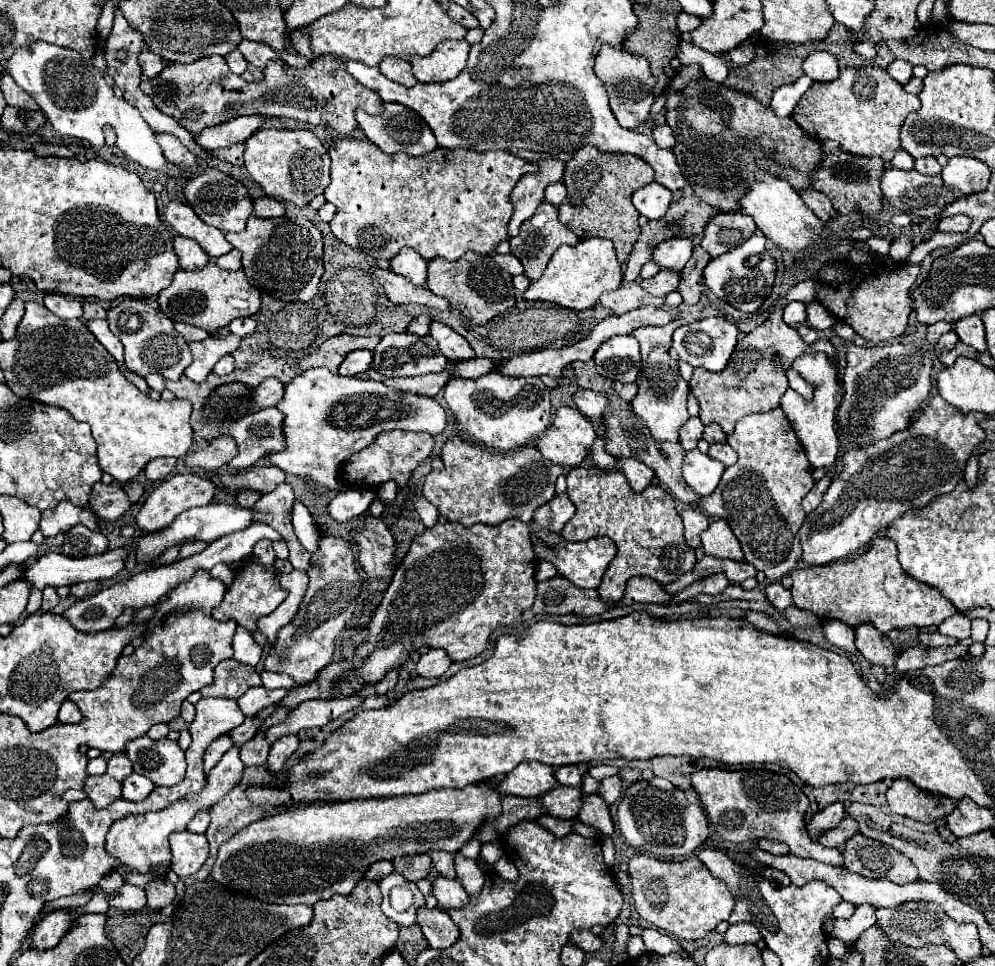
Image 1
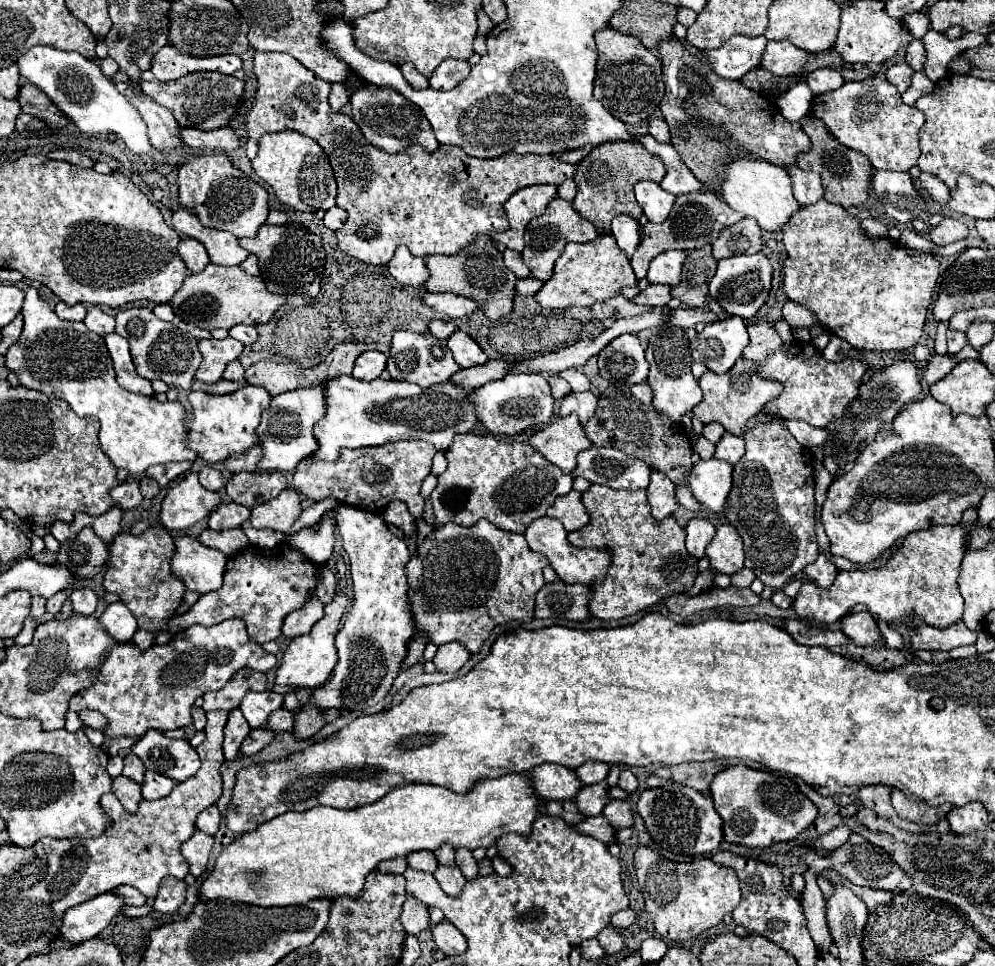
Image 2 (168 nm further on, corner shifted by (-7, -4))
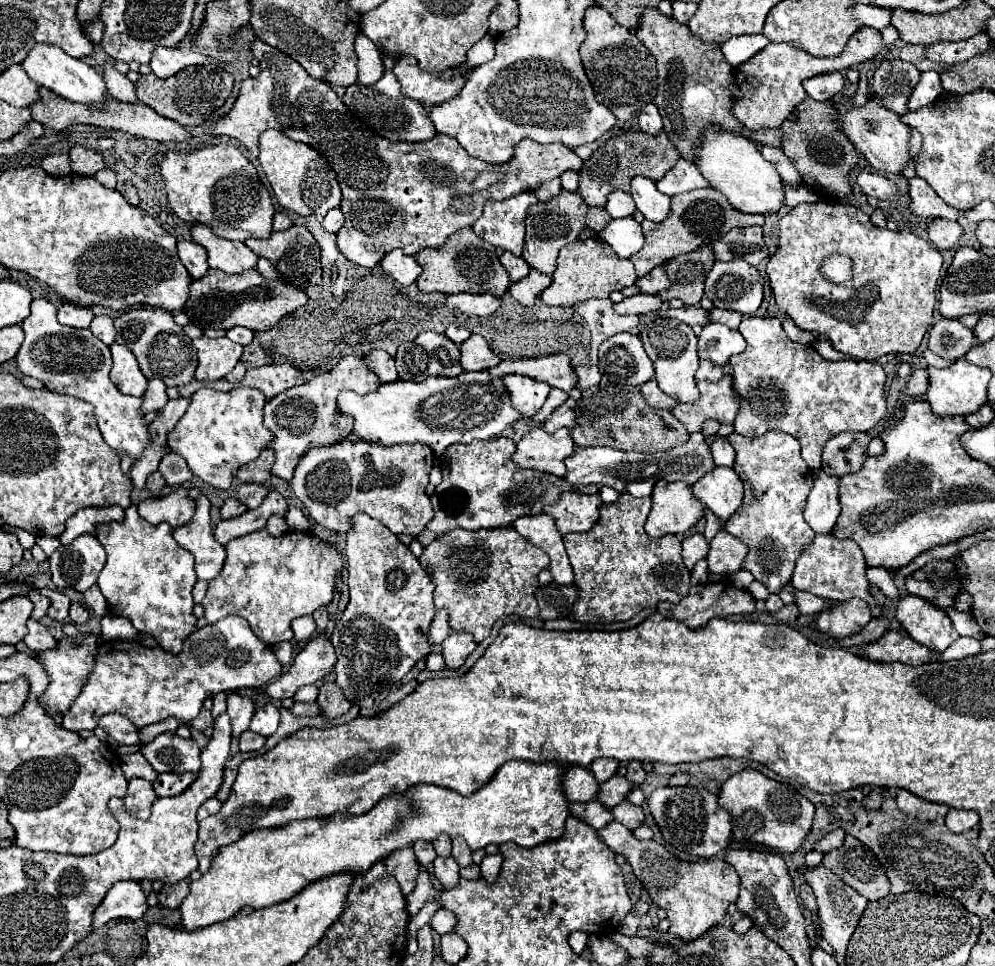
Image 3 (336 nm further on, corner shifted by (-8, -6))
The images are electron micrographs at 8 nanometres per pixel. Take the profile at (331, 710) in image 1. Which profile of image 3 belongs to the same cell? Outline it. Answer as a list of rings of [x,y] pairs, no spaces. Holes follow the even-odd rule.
[[[247,730],[247,732],[243,732],[243,734],[239,736],[239,748],[241,748],[241,752],[259,750],[259,748],[263,748],[263,744],[265,744],[265,740],[263,740],[261,736],[253,734],[251,730]]]

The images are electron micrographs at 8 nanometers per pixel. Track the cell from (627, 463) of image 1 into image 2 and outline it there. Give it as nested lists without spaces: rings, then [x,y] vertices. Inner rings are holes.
[[[656,470],[650,474],[650,484],[648,484],[646,492],[648,492],[648,502],[652,506],[652,516],[656,520],[662,520],[662,518],[674,514],[674,510],[678,508],[674,490],[676,490],[676,486],[672,482],[668,482],[666,474],[656,472]]]

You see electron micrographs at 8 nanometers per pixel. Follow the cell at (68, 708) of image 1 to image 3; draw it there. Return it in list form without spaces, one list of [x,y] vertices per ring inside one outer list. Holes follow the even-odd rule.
[[[105,714],[99,720],[99,726],[109,736],[113,736],[119,744],[139,744],[137,726],[133,726],[133,722],[129,718],[125,718],[123,714]]]

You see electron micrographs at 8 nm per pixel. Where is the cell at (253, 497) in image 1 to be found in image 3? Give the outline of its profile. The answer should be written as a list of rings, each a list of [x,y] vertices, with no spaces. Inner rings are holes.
[[[227,498],[225,500],[225,504],[223,504],[223,508],[221,508],[221,520],[229,520],[229,518],[237,518],[239,514],[243,514],[247,508],[245,508],[245,504],[241,504],[241,502],[237,502],[235,498]]]

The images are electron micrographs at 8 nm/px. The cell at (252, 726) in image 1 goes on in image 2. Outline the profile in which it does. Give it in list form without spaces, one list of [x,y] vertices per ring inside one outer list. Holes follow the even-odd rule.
[[[284,708],[272,712],[270,718],[268,718],[270,730],[292,730],[292,726],[294,726],[294,714],[284,710]]]

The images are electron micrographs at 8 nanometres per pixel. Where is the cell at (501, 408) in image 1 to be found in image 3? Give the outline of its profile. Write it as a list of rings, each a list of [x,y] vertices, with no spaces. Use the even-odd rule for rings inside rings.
[[[505,376],[503,378],[507,390],[511,392],[513,406],[523,414],[523,416],[533,416],[539,412],[543,406],[549,386],[541,380],[533,380],[529,376]]]

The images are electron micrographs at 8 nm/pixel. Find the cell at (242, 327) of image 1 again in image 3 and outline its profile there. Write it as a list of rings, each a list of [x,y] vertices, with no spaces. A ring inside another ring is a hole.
[[[233,328],[233,330],[227,330],[227,338],[241,346],[247,346],[253,340],[253,332],[245,330],[245,328]]]

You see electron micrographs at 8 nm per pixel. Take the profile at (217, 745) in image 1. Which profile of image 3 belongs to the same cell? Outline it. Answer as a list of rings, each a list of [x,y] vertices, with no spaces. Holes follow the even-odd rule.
[[[235,692],[227,694],[227,714],[231,716],[233,738],[239,738],[239,734],[249,728],[249,720],[253,712],[255,712],[255,704],[251,698],[235,694]]]

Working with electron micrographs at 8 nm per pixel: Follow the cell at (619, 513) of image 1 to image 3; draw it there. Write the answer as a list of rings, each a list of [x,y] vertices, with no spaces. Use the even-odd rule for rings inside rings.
[[[621,494],[615,504],[603,504],[597,524],[583,534],[565,534],[563,542],[567,548],[569,562],[575,572],[575,586],[579,598],[571,610],[571,618],[582,623],[612,623],[627,621],[643,608],[655,608],[659,602],[677,604],[689,592],[689,570],[681,560],[681,542],[677,536],[663,536],[661,540],[651,540],[645,530],[645,518],[651,510],[651,498],[633,498]]]

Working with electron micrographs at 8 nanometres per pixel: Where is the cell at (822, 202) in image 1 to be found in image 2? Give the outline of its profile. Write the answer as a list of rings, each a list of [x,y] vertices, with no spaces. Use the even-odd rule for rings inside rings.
[[[790,166],[786,168],[790,178],[792,178],[792,186],[794,186],[794,196],[802,206],[810,206],[816,204],[818,200],[824,198],[824,190],[820,184],[820,174],[816,172],[804,172],[798,166]]]

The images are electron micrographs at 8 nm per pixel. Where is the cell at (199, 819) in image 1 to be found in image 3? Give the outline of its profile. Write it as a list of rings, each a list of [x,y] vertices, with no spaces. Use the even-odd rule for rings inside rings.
[[[209,798],[207,802],[201,804],[201,808],[199,808],[199,812],[197,812],[197,820],[203,820],[203,818],[207,818],[207,816],[217,814],[219,808],[221,808],[221,802],[219,802],[217,798]]]

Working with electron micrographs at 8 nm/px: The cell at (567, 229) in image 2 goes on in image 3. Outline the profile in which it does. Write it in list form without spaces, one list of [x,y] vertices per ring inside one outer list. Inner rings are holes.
[[[561,190],[559,196],[553,196],[547,202],[539,202],[529,208],[525,226],[527,226],[527,236],[525,236],[525,248],[523,248],[523,258],[531,264],[531,268],[551,276],[555,270],[555,262],[559,256],[559,250],[571,242],[577,240],[577,234],[585,228],[591,228],[595,232],[601,232],[609,222],[611,216],[605,208],[593,208],[585,206],[585,200],[581,200],[579,192],[565,192]]]

